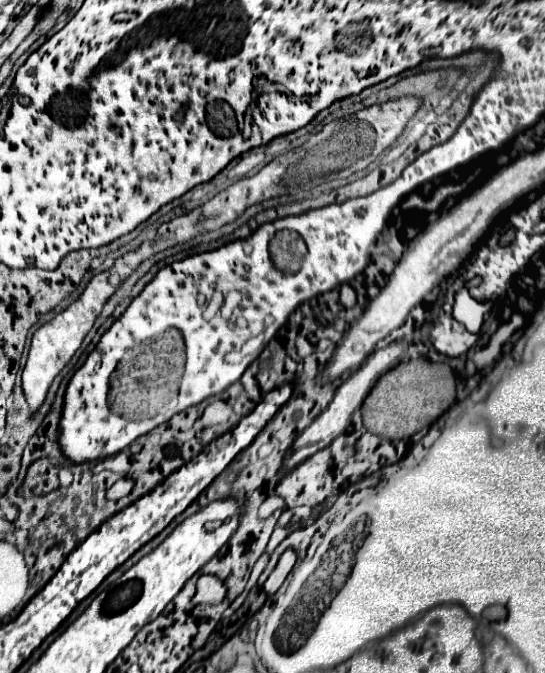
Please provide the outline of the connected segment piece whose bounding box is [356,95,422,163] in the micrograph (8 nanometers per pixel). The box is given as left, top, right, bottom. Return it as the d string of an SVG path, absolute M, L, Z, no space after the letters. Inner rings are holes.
M406 95L388 103L366 107L356 115L356 119L368 123L374 129L374 147L372 153L368 153L368 163L374 161L374 157L378 157L388 145L392 145L400 137L402 129L420 107L420 97Z

